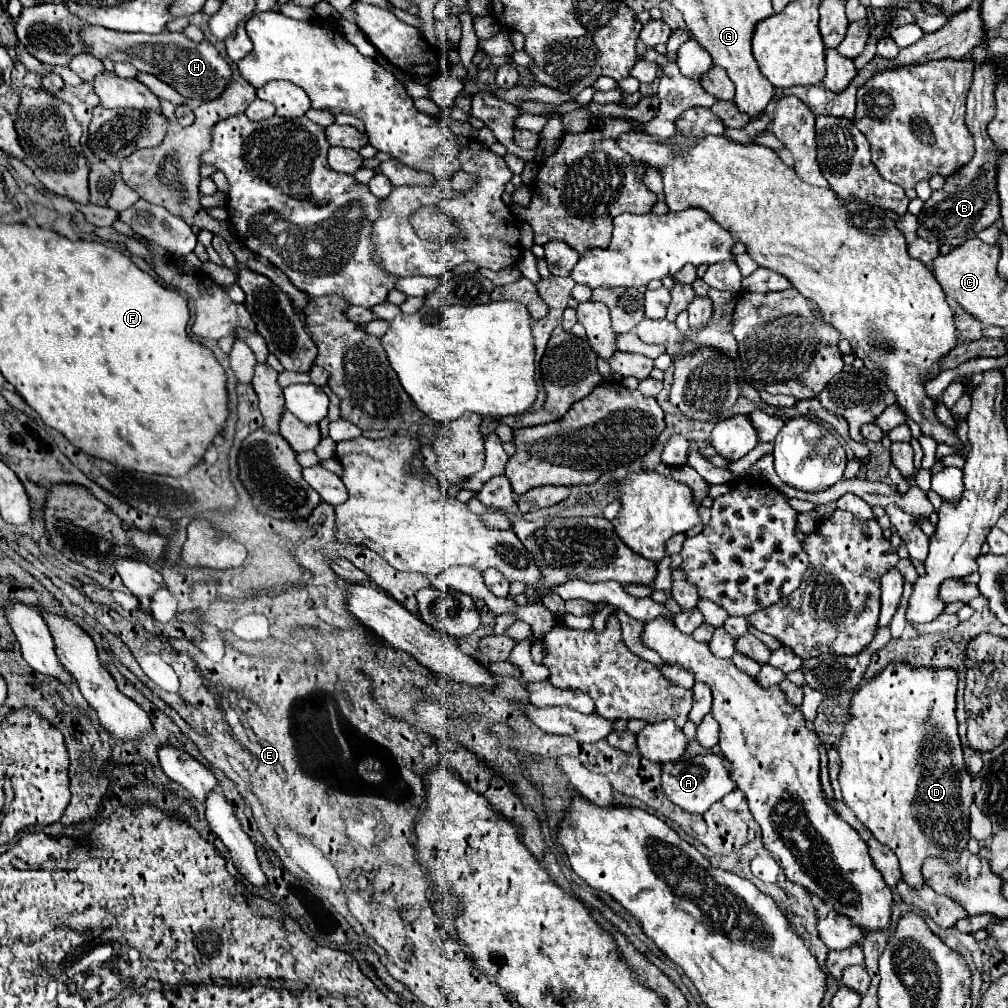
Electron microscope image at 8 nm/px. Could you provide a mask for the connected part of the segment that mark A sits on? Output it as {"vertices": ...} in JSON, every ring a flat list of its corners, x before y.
{"vertices":[[700,754,688,760,678,760,662,772,662,790,668,796,668,800,672,800,676,806,692,814,704,814,706,810,710,810,714,802,722,800,734,788,736,784,728,776,728,766,724,758,718,754,706,754,706,756]]}

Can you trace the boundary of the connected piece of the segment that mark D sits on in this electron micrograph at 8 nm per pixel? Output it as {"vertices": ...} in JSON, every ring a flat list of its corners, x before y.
{"vertices":[[888,664,876,678,866,682,852,698,850,704,850,716,852,720,846,724,846,730,842,734,842,740,838,744,838,752,842,758,842,768,840,768,840,788,842,788,842,798,844,804,856,814,856,818,874,834,874,838,880,844,886,844,900,860,900,870,902,870,902,880,912,886,920,888,924,886,924,876,922,876,922,864,926,858,936,856,948,864,958,862,960,854,966,850,970,834,968,834,968,822,970,822,970,806,974,802,974,788,972,788,972,778,966,772,966,764,962,758,962,748,960,748,960,738,956,730,956,672,954,670,934,670,934,668,912,668,906,664]]}

